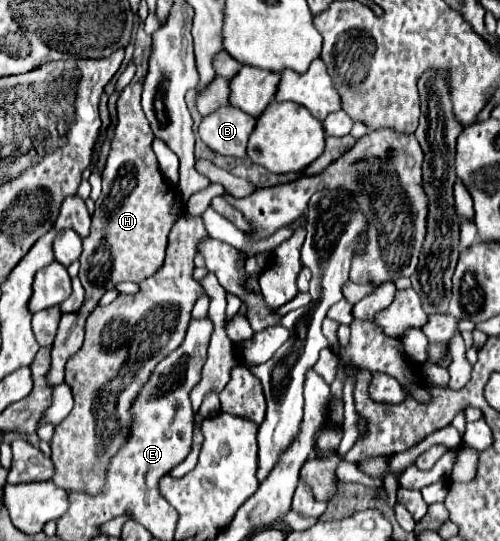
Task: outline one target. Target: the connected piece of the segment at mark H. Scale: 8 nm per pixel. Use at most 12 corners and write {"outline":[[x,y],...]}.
{"outline":[[142,81],[116,101],[102,195],[47,375],[82,347],[84,321],[120,277],[164,263],[180,217],[144,117]]}

